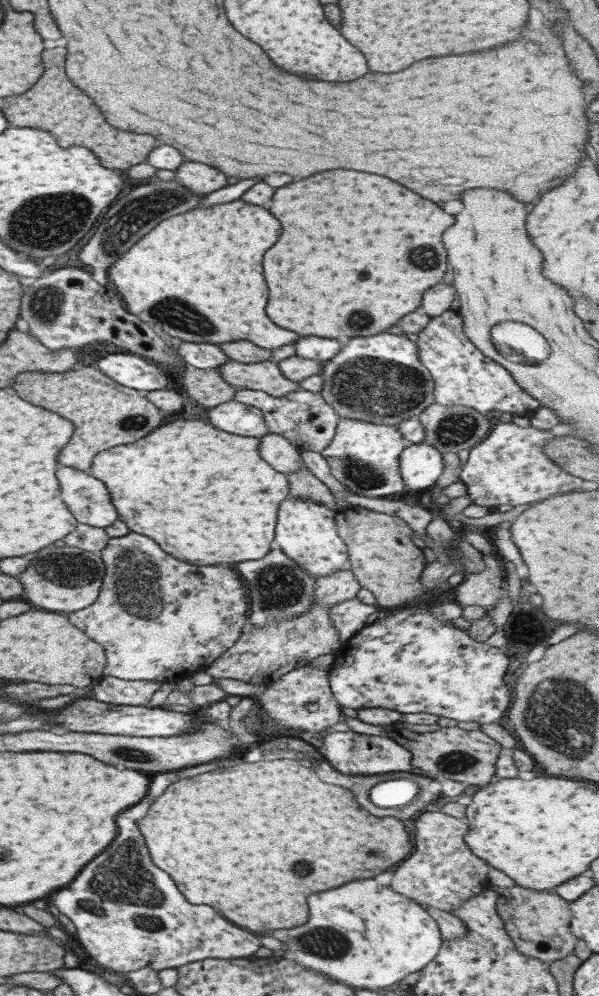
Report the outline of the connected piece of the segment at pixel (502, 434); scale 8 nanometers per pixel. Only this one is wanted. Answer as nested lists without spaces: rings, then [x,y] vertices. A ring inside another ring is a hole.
[[[553,422],[549,430],[535,429],[528,425],[519,427],[514,423],[497,423],[488,436],[469,449],[467,460],[461,466],[458,480],[466,488],[466,494],[473,504],[493,508],[497,505],[517,506],[527,502],[543,500],[551,494],[579,488],[579,478],[567,476],[544,453],[544,444],[552,438],[565,438],[565,422]]]

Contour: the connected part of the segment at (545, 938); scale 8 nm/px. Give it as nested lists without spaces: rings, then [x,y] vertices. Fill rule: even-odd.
[[[517,885],[507,888],[497,896],[496,913],[519,954],[549,964],[573,953],[576,938],[569,927],[572,918],[569,903],[553,890],[527,890]]]

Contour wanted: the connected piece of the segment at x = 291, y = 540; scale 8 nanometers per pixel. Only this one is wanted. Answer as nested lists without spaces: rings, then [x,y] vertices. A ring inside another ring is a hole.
[[[287,496],[285,502],[277,508],[277,526],[275,526],[275,544],[279,550],[295,561],[313,578],[332,572],[349,569],[345,543],[336,533],[334,515],[337,511],[309,499]]]

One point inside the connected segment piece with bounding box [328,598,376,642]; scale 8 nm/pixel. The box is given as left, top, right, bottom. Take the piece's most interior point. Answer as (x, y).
(349, 617)

